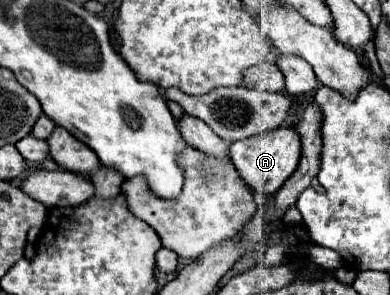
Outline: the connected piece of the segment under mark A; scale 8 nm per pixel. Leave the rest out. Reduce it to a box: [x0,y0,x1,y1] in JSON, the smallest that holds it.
[230,125,302,195]

